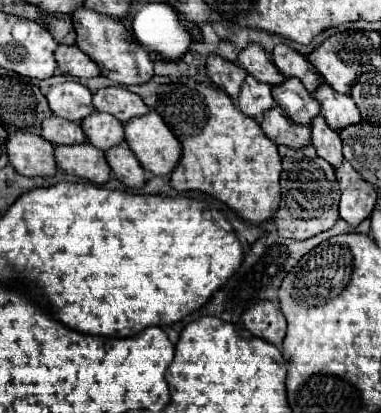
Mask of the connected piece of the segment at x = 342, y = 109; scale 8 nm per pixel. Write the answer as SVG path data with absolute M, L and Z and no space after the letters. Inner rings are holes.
M321 84L313 96L321 104L321 116L325 118L325 122L331 130L339 132L345 126L357 124L361 120L359 108L355 106L355 102L349 94L339 94L339 92L331 90L329 84Z

